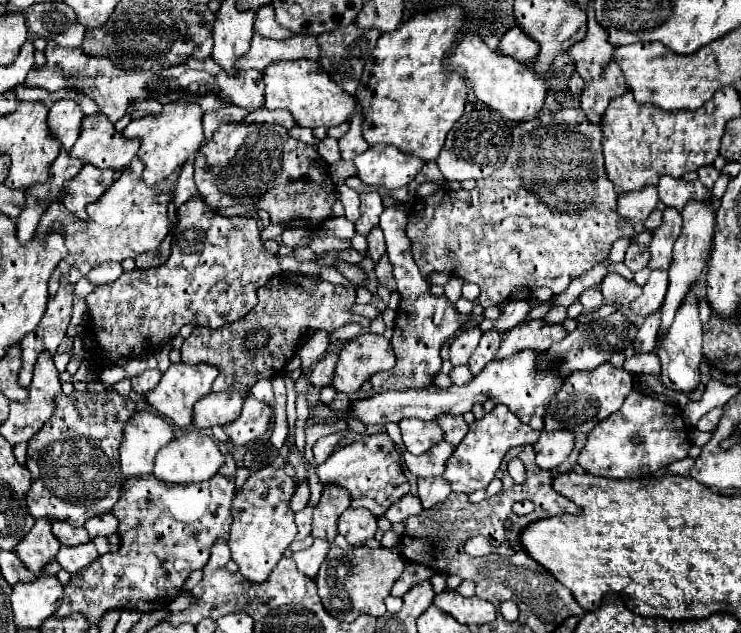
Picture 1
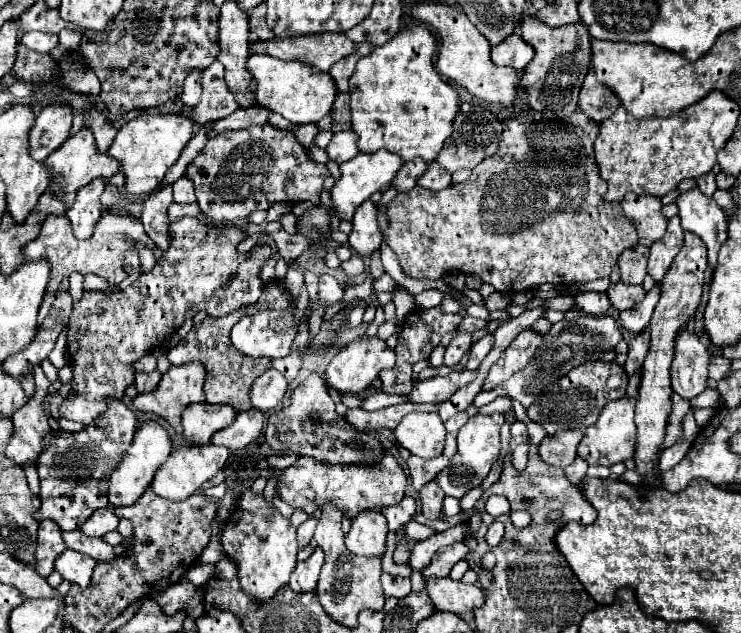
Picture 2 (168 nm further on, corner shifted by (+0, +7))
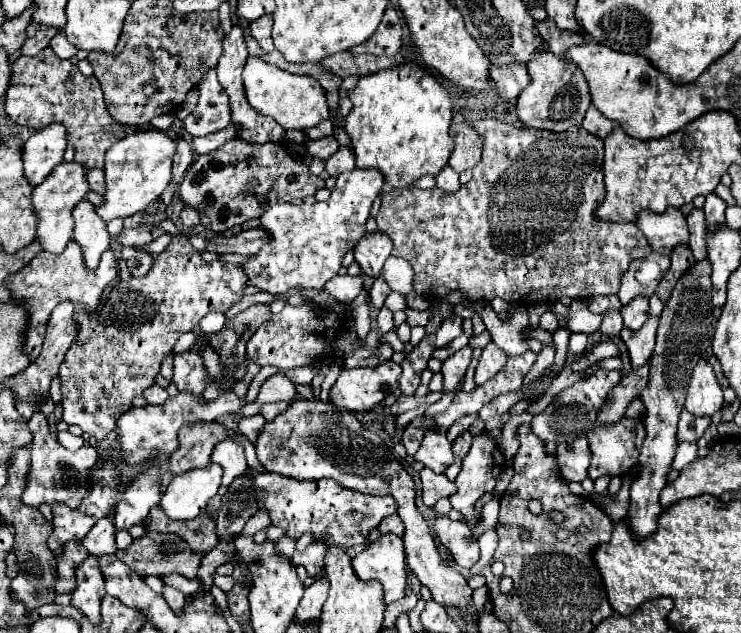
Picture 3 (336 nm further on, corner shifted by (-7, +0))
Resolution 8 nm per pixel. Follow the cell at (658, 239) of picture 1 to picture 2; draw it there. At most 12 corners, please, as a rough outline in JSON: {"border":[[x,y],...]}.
{"border":[[680,217],[650,247],[648,273],[662,281],[682,247]]}

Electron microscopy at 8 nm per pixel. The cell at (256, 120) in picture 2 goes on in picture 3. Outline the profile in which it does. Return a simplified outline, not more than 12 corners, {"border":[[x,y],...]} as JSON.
{"border":[[235,126],[193,138],[197,154],[209,154],[237,136]]}

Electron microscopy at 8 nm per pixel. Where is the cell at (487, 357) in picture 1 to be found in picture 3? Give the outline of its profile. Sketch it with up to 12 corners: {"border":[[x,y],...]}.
{"border":[[487,344],[475,370],[475,382],[491,380],[505,366],[507,354]]}

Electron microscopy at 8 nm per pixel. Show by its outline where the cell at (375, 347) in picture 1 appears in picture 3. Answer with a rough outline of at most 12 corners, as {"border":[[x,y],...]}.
{"border":[[401,366],[341,370],[333,406],[367,412],[397,390]]}

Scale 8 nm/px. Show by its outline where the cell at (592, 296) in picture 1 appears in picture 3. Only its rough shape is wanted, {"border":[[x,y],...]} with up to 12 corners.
{"border":[[617,310],[603,314],[599,328],[605,336],[619,336],[623,318]]}

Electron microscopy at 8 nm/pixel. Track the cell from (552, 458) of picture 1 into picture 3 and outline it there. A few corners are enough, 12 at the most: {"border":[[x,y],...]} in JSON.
{"border":[[587,438],[557,446],[561,476],[587,478],[591,450]]}

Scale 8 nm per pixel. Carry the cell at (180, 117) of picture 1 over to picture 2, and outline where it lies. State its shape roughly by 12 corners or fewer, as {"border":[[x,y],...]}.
{"border":[[184,113],[128,121],[108,153],[146,195],[192,139]]}

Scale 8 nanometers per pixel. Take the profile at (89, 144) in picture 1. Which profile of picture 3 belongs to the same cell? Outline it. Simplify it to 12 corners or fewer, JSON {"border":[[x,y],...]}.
{"border":[[61,162],[33,188],[41,248],[61,254],[71,210],[89,192],[85,166]]}

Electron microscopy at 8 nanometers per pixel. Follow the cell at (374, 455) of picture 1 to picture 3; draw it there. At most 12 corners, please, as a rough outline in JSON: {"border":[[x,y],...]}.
{"border":[[253,476],[257,508],[299,538],[351,548],[395,498],[333,480]]}

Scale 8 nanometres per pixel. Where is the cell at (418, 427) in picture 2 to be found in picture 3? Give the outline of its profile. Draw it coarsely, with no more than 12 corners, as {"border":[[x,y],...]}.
{"border":[[427,430],[415,460],[443,474],[453,462],[445,432]]}

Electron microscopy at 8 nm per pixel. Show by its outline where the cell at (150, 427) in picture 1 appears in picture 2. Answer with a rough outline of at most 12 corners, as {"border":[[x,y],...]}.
{"border":[[156,421],[136,429],[110,475],[112,507],[134,505],[172,451]]}

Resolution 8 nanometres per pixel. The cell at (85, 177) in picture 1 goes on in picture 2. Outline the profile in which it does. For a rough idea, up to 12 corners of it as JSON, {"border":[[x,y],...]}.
{"border":[[104,179],[80,187],[66,217],[78,239],[92,235],[102,215]]}

